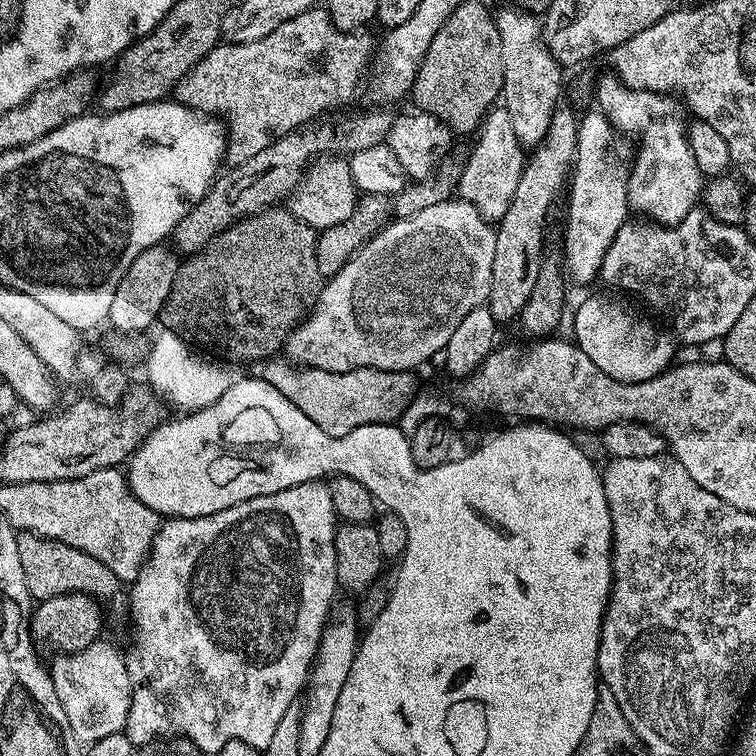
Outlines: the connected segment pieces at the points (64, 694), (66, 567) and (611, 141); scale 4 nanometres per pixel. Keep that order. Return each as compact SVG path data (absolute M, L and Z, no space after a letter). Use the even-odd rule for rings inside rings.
M101 638L95 644L86 646L86 650L77 652L75 654L60 654L55 657L56 661L50 664L50 671L52 674L52 681L54 682L54 690L58 694L58 702L62 702L62 710L66 710L66 718L70 718L70 730L74 730L76 739L80 741L81 745L91 746L99 742L102 738L110 738L110 734L118 734L123 732L128 715L130 714L130 702L132 701L132 679L128 673L128 662L123 651L119 652L112 644L107 644L107 639Z
M20 532L16 541L18 558L22 558L22 574L26 574L26 590L33 601L81 592L93 596L95 600L107 602L114 599L122 588L122 582L116 577L114 570L110 570L110 566L102 566L98 558L90 558L82 554L82 550L74 550L74 546L66 546L66 542L37 536L34 532Z
M593 110L588 112L585 116L581 115L578 120L578 127L576 129L576 158L574 161L574 167L570 173L570 193L567 195L566 204L568 200L568 221L564 224L564 248L562 247L562 256L566 261L566 272L569 277L572 276L580 284L588 284L593 279L594 281L599 277L600 267L602 262L606 258L606 250L610 250L610 246L614 242L614 234L618 234L618 230L626 223L630 216L630 209L628 206L628 173L629 169L626 164L620 161L620 140L616 128L612 123L604 117L604 113L599 110Z

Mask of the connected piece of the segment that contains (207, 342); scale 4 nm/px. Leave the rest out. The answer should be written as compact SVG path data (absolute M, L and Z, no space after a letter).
M284 206L268 208L265 212L259 212L256 216L248 216L245 220L239 220L238 223L230 225L221 236L216 237L211 244L207 244L202 251L196 253L195 256L187 257L181 263L180 269L176 271L174 286L170 290L170 298L166 298L164 303L163 327L167 331L178 334L178 338L182 338L190 346L199 346L201 349L213 348L214 351L221 352L222 355L229 356L232 360L260 360L259 362L264 362L275 357L279 353L276 351L279 348L281 351L287 345L288 336L292 329L304 319L314 298L320 295L322 277L318 270L317 235L317 229L306 226L306 222L294 218L294 214Z

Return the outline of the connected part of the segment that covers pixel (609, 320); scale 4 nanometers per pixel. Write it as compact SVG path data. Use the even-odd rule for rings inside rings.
M608 296L586 297L576 308L572 332L576 335L573 336L575 343L579 344L586 358L598 366L598 370L627 384L646 382L668 371L676 352L677 341L667 331L659 332L650 321L635 316L630 309L623 308Z

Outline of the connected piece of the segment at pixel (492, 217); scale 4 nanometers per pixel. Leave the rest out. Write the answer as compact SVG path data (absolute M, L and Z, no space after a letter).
M503 106L493 107L484 117L478 129L479 136L460 172L458 196L459 199L475 204L487 221L499 222L506 210L510 210L514 190L518 190L518 178L522 178L526 152L518 142L518 134L514 134L512 116Z

